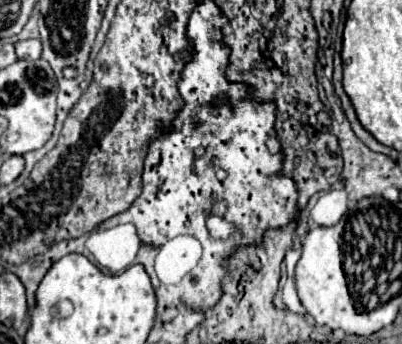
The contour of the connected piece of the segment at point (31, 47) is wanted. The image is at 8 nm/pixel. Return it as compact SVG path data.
M24 39L16 43L18 59L40 59L42 55L42 41L40 39Z

